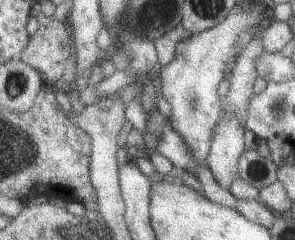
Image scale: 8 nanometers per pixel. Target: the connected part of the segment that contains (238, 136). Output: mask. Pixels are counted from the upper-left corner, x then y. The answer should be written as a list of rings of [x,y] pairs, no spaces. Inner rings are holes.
[[[226,113],[215,130],[213,147],[207,164],[212,168],[218,181],[229,190],[241,177],[239,163],[248,150],[245,138],[247,130],[237,117]]]

